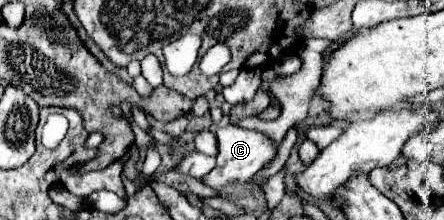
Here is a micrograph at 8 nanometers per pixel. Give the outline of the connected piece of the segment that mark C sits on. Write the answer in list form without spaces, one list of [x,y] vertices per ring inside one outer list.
[[[228,125],[224,129],[216,131],[216,139],[218,139],[218,155],[216,155],[216,167],[202,179],[202,183],[206,183],[212,189],[222,189],[228,187],[232,183],[246,183],[250,181],[262,167],[266,161],[270,161],[276,153],[274,143],[270,141],[270,137],[266,137],[260,131],[254,129],[244,129],[244,127],[236,127],[236,125]]]

